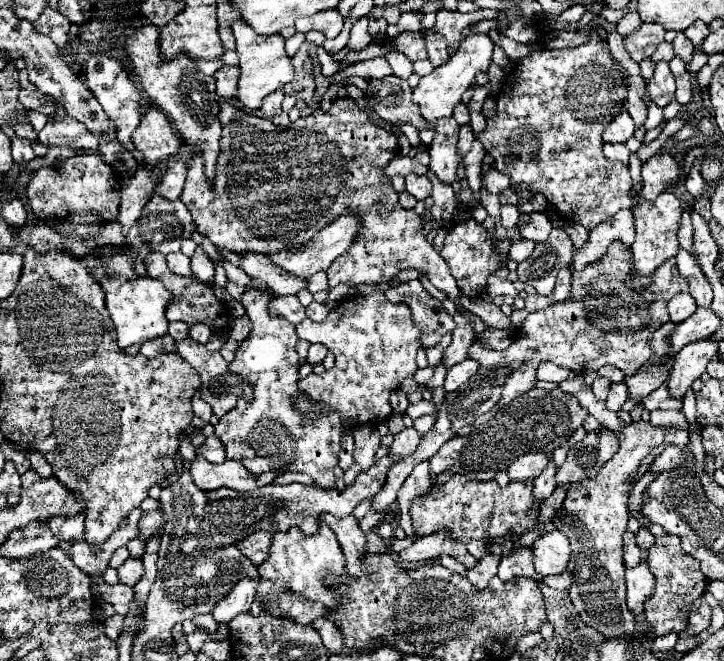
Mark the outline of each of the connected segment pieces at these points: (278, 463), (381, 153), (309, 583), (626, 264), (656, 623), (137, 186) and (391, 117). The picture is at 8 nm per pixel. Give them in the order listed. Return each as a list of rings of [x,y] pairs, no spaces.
[[[247,286],[247,292],[241,298],[247,316],[253,322],[253,330],[239,346],[235,360],[229,364],[229,372],[239,374],[253,386],[253,398],[237,400],[237,406],[215,426],[215,436],[223,442],[227,460],[241,462],[253,474],[291,468],[293,472],[309,474],[319,488],[331,488],[335,484],[333,468],[337,466],[343,424],[327,404],[317,404],[313,412],[305,416],[293,408],[293,400],[301,394],[297,388],[301,366],[295,352],[297,332],[293,324],[283,318],[273,318],[267,312],[269,302],[271,298],[253,286]]]
[[[350,97],[337,98],[329,112],[315,110],[307,118],[299,118],[297,122],[291,122],[287,128],[273,126],[271,120],[257,118],[249,112],[237,110],[231,104],[221,106],[219,120],[223,126],[223,134],[221,134],[221,154],[217,160],[215,188],[207,184],[203,166],[197,162],[197,156],[193,154],[185,190],[181,194],[181,200],[189,208],[199,234],[209,238],[217,248],[227,248],[239,254],[241,252],[275,254],[305,244],[323,226],[331,224],[337,216],[355,214],[363,228],[355,236],[353,248],[349,248],[349,252],[339,256],[335,264],[331,264],[331,268],[327,270],[331,288],[343,282],[355,282],[355,284],[385,282],[393,278],[399,270],[417,268],[429,276],[435,288],[447,292],[461,312],[467,312],[459,304],[461,292],[445,260],[435,252],[435,248],[423,236],[419,214],[415,210],[405,210],[399,206],[397,192],[384,176],[385,166],[397,156],[399,150],[397,136],[371,124],[365,112],[359,110],[354,100]]]
[[[321,522],[319,530],[313,536],[305,536],[301,530],[291,528],[289,532],[279,532],[273,534],[271,538],[271,548],[269,548],[269,558],[263,566],[259,566],[259,574],[271,582],[281,580],[289,590],[305,596],[307,600],[313,602],[323,602],[325,608],[335,608],[339,602],[339,594],[325,586],[325,578],[329,574],[345,574],[345,560],[339,548],[339,542],[333,534],[333,530]]]
[[[617,242],[609,246],[607,256],[585,270],[581,280],[575,280],[573,274],[571,298],[567,302],[549,306],[543,312],[529,314],[523,326],[515,332],[507,350],[493,352],[481,344],[469,346],[469,358],[475,358],[481,366],[491,368],[511,364],[515,370],[503,386],[497,408],[503,408],[517,396],[529,392],[537,382],[537,366],[547,360],[571,368],[573,372],[615,366],[627,376],[635,374],[653,356],[647,338],[669,320],[667,302],[679,292],[689,292],[689,284],[685,284],[685,278],[679,276],[675,258],[669,258],[665,264],[661,264],[651,276],[641,276],[633,272],[631,252]]]
[[[659,536],[655,544],[647,552],[647,564],[651,574],[655,576],[655,590],[645,602],[645,618],[653,626],[655,636],[665,636],[669,632],[681,634],[687,628],[687,618],[691,612],[691,606],[697,598],[705,592],[705,576],[693,560],[693,556],[685,554],[681,548],[681,542],[677,536]]]
[[[157,164],[151,168],[137,168],[135,176],[123,182],[121,192],[121,204],[119,204],[119,224],[123,226],[123,234],[129,232],[129,228],[137,222],[137,216],[141,216],[143,206],[147,204],[149,196],[153,196],[157,188],[157,180],[165,174],[167,164]]]
[[[385,76],[381,80],[371,78],[365,94],[371,102],[371,108],[381,116],[381,120],[393,124],[409,122],[415,128],[433,128],[433,124],[421,118],[417,104],[411,102],[411,88],[405,80],[397,76]]]

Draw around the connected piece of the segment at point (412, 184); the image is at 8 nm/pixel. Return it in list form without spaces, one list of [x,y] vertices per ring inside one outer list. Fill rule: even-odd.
[[[405,176],[405,188],[417,200],[425,200],[427,196],[431,196],[431,182],[425,176]]]

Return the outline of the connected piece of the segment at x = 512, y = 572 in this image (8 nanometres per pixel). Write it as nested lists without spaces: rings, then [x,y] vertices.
[[[523,548],[519,552],[511,552],[507,558],[501,558],[497,576],[501,580],[513,580],[521,576],[539,578],[539,574],[533,568],[533,552],[529,548]]]

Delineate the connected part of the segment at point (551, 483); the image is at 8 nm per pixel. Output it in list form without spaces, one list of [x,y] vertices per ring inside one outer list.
[[[549,458],[549,460],[551,460],[551,462],[547,464],[545,472],[541,472],[541,474],[539,474],[539,478],[535,480],[535,490],[533,490],[533,494],[537,496],[537,500],[539,500],[539,502],[543,502],[545,498],[549,498],[549,496],[551,496],[551,492],[555,490],[555,486],[557,486],[557,482],[555,482],[557,466],[555,466],[553,458]]]

